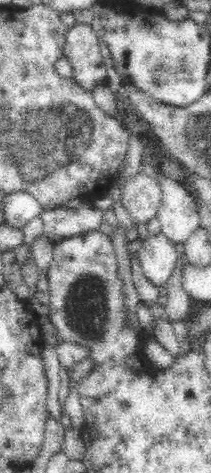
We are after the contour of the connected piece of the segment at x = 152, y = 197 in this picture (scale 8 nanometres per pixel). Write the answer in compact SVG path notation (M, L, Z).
M138 173L127 180L122 190L121 201L135 223L147 223L157 217L160 209L160 182L145 173Z

